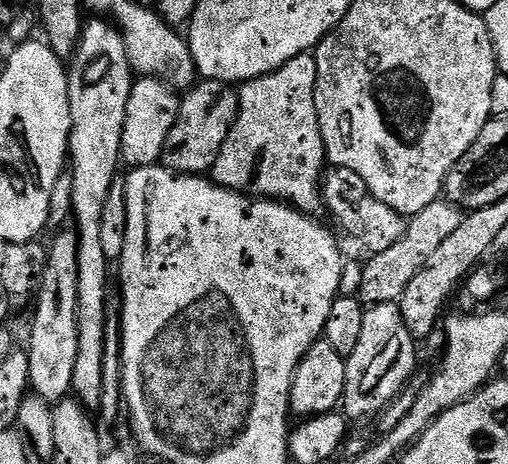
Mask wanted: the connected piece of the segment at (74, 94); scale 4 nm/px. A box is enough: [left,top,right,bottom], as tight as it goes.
[68,19,136,411]

